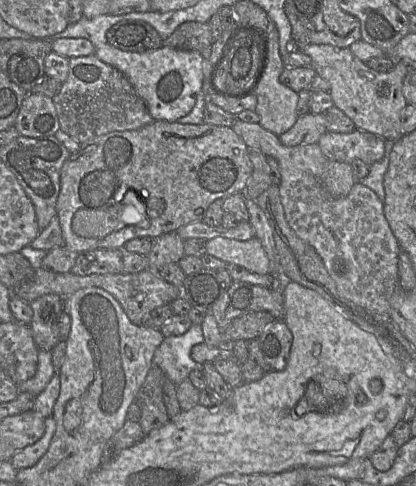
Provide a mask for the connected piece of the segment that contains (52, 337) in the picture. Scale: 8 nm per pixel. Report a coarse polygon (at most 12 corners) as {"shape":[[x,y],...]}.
{"shape":[[46,294],[31,302],[29,324],[39,350],[59,340],[63,300]]}

